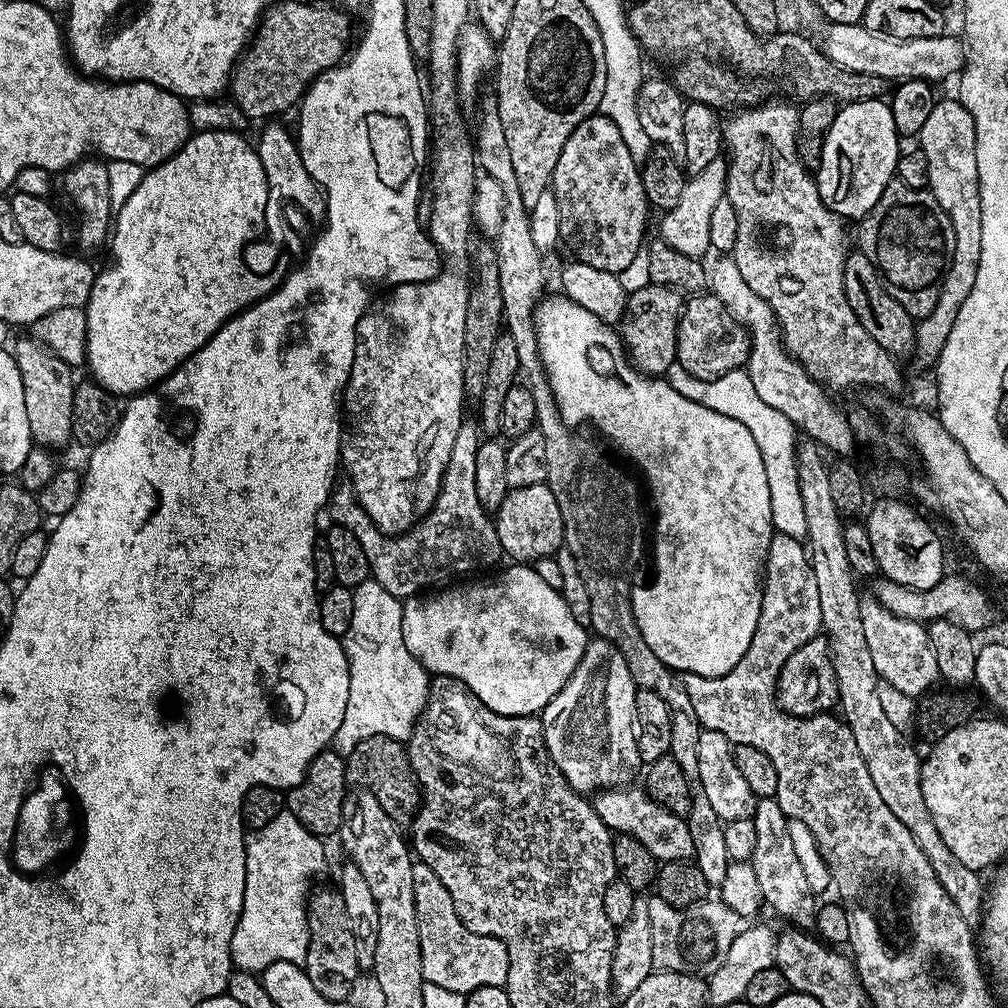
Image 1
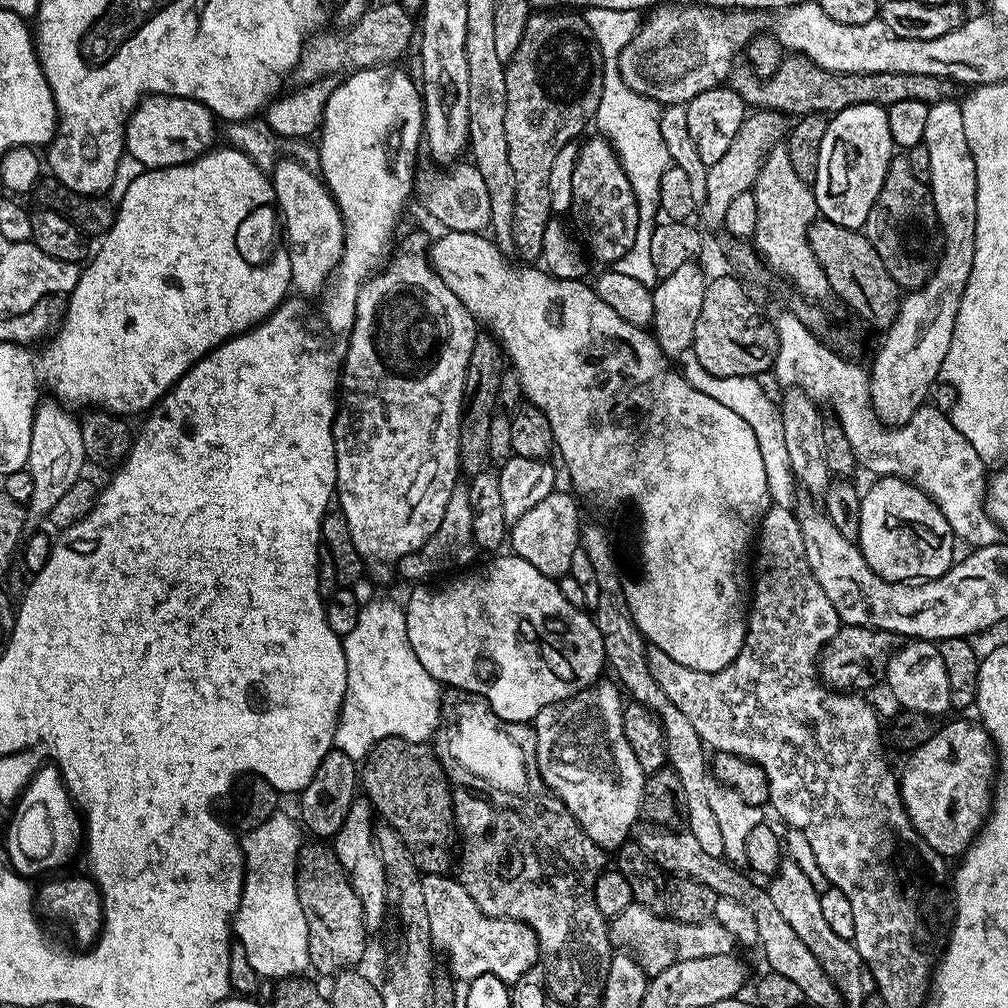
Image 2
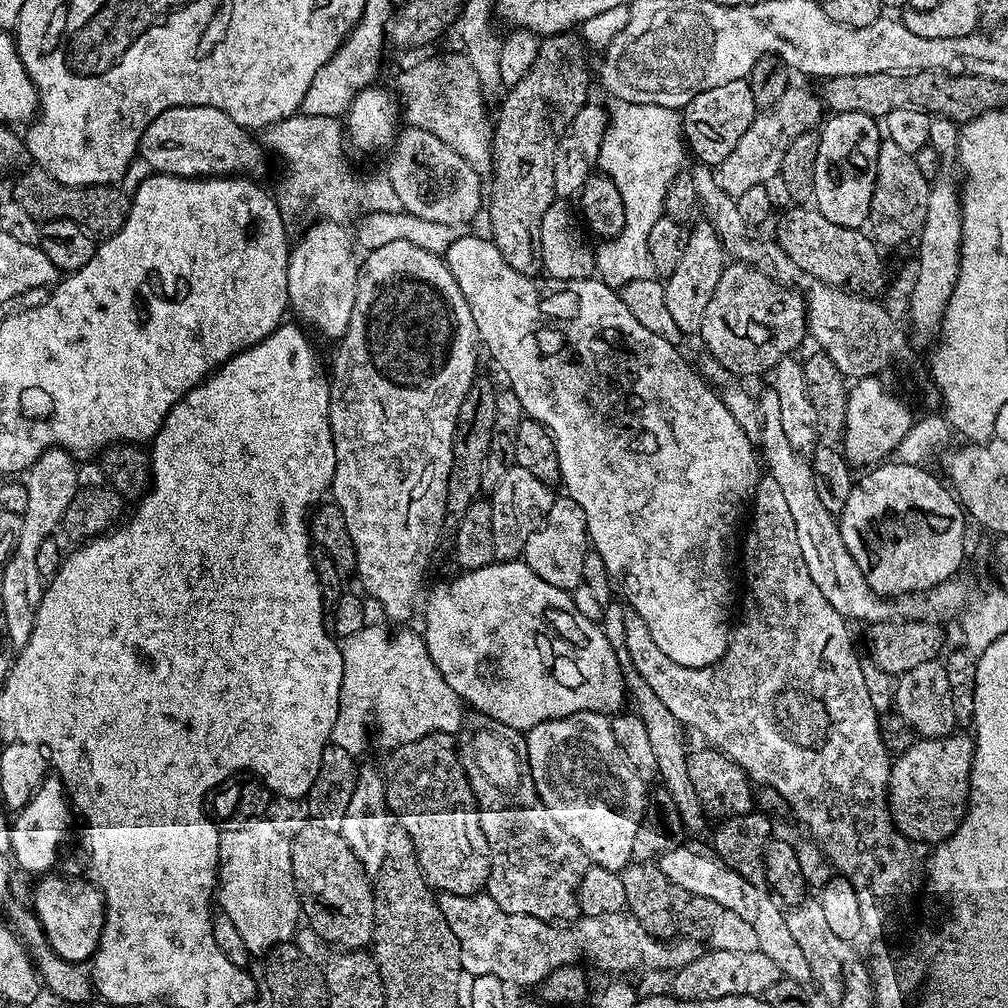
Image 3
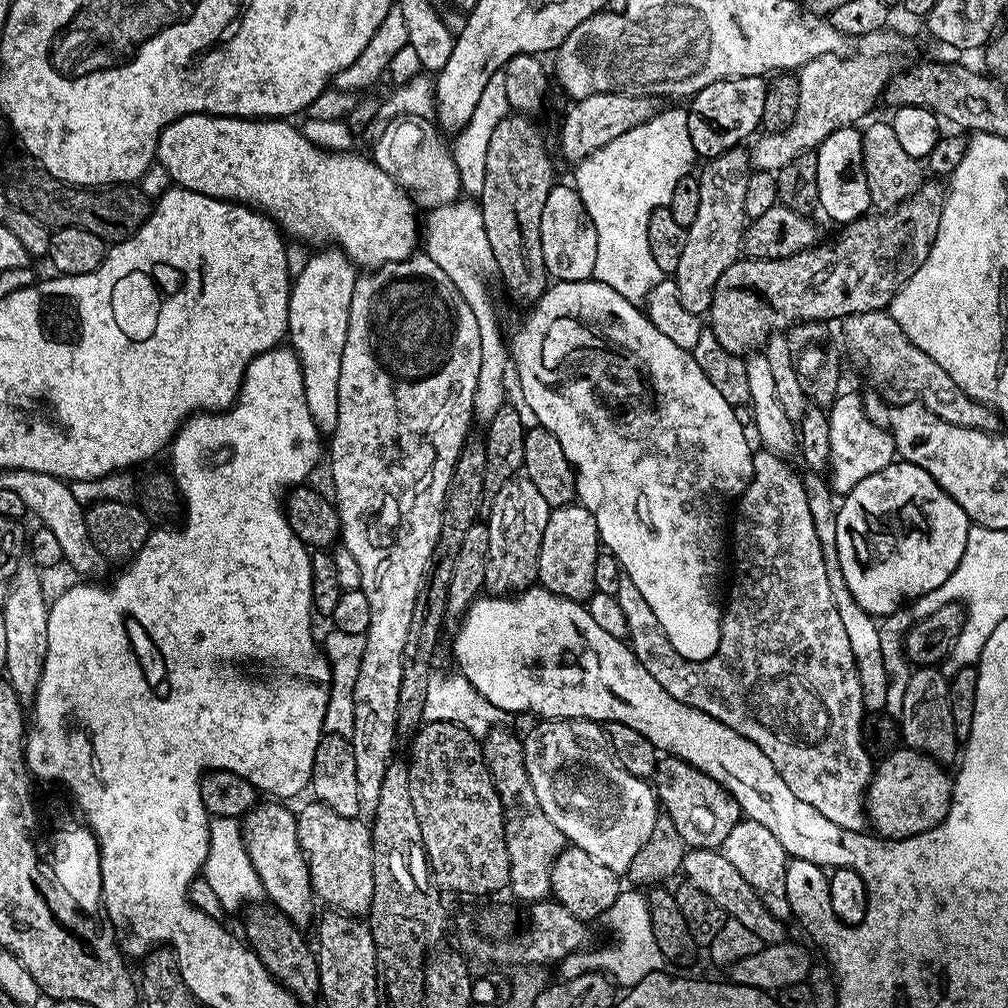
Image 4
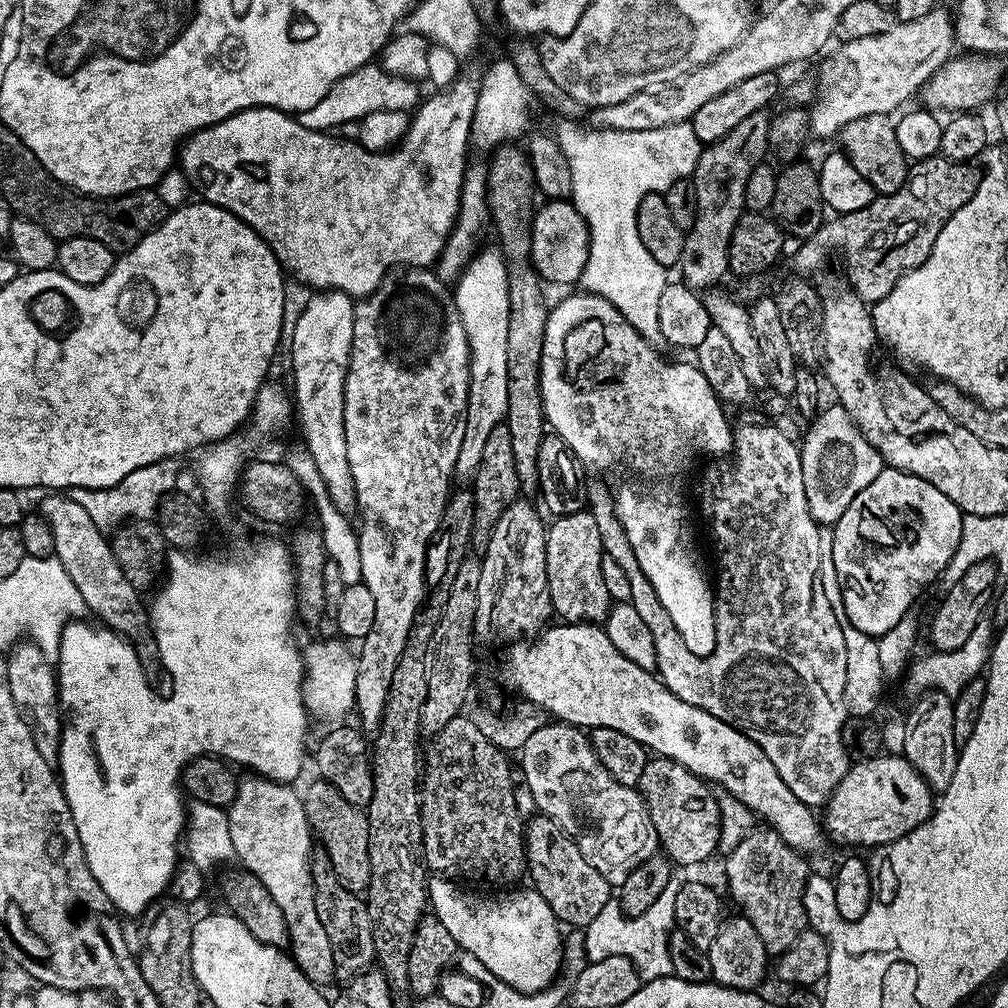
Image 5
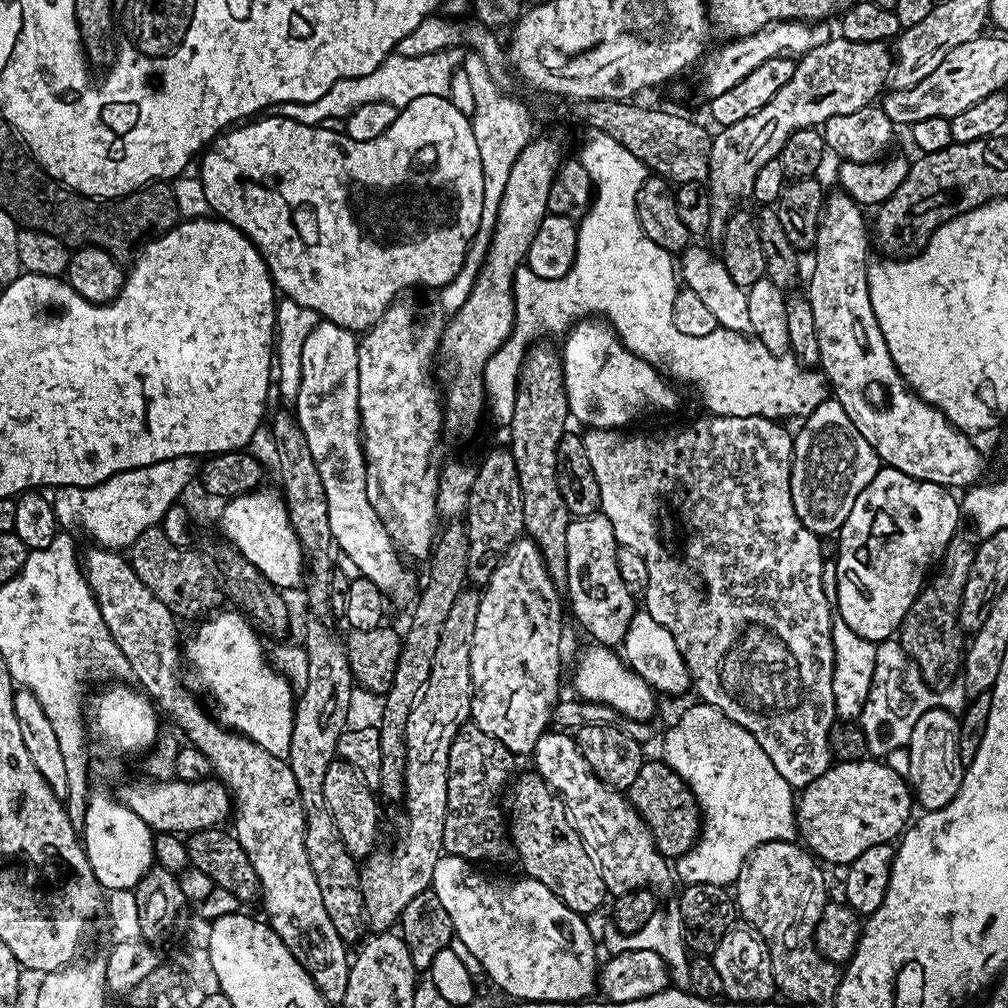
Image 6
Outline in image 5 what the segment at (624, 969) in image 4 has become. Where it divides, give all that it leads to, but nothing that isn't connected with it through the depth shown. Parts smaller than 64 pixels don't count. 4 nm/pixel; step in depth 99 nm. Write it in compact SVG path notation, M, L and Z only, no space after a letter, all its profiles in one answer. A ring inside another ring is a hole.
M674 872L667 882L666 887L662 890L662 894L658 896L657 902L650 906L649 910L642 915L636 917L627 916L621 910L619 899L613 898L608 900L605 906L602 906L601 913L598 917L585 927L585 946L587 956L590 962L605 960L610 956L624 955L639 962L637 965L638 973L643 979L656 979L660 976L667 976L671 973L671 962L668 954L668 936L675 929L676 915L674 914L675 899L684 883L685 877L680 877L679 873Z

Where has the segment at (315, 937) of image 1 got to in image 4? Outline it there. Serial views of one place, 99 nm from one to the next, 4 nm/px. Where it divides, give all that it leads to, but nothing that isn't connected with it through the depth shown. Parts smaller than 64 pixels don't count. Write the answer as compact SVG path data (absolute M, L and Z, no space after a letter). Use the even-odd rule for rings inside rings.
M319 802L311 803L299 809L296 829L300 848L308 860L315 899L325 900L329 909L346 916L363 917L371 913L374 898L371 827L363 819L343 816L338 810Z

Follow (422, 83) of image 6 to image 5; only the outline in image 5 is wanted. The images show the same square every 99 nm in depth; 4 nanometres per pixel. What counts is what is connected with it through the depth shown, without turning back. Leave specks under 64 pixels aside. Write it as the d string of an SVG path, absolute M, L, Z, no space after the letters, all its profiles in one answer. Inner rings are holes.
M369 62L339 79L317 105L297 113L295 117L300 126L328 132L344 122L360 121L366 114L382 109L409 113L419 105L418 88L415 81L392 75L382 69L381 65Z

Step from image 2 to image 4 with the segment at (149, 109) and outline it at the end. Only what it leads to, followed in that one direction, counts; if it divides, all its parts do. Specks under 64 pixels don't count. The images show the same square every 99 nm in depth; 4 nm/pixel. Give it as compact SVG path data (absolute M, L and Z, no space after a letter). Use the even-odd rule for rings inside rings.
M205 112L202 114L190 114L189 116L178 118L174 122L170 122L170 126L166 126L162 130L162 134L158 138L158 146L156 147L156 160L162 166L166 166L166 174L170 174L173 185L185 188L186 190L194 190L198 194L213 196L219 200L230 200L241 204L247 204L263 212L264 215L280 229L285 237L291 238L293 241L303 242L308 246L313 246L312 244L324 246L327 245L329 241L335 242L340 251L346 253L353 264L364 270L381 268L384 264L391 264L393 260L407 260L418 248L418 216L416 220L416 212L418 213L417 205L414 203L411 195L405 192L398 182L394 182L394 178L390 178L390 174L386 174L386 170L382 170L378 167L371 158L367 155L352 155L353 153L351 151L328 152L325 148L318 147L317 144L311 144L297 125L295 128L295 126L292 125L292 122L289 122L284 118L207 116Z

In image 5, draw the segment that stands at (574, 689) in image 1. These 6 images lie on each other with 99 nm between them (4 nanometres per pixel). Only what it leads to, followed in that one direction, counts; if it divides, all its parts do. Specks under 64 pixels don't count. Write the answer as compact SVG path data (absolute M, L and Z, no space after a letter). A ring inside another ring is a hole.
M551 722L542 726L527 739L518 757L520 768L524 771L522 782L530 790L537 809L559 824L578 846L578 850L582 850L586 862L594 866L594 870L598 870L598 874L602 874L608 884L624 884L639 864L646 862L646 858L657 855L656 831L654 822L650 822L646 802L636 788L622 786L622 782L618 782L610 770L602 766L602 762L598 762L598 754L594 754L591 739L579 727L563 722Z

